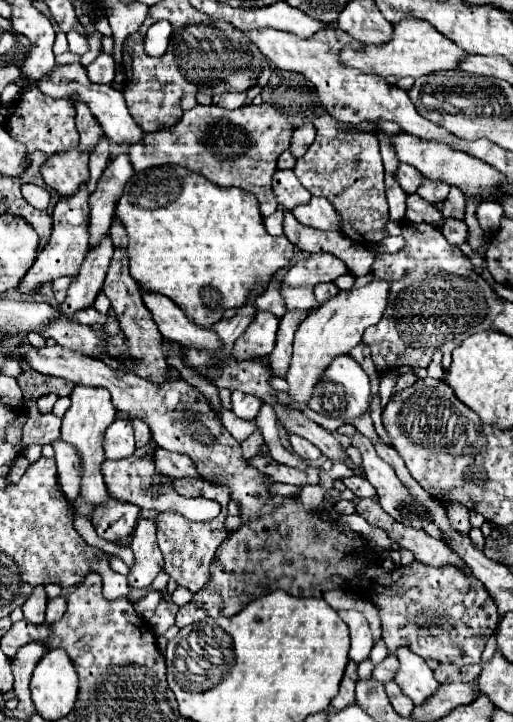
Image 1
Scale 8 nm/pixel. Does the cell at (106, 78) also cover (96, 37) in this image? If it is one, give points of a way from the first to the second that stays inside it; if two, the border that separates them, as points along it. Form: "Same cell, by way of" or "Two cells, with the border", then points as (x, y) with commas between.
Two cells, with the border (86, 68), (86, 66), (88, 66), (90, 62), (94, 62), (94, 60), (96, 60), (96, 58), (98, 58), (98, 56), (103, 51)

